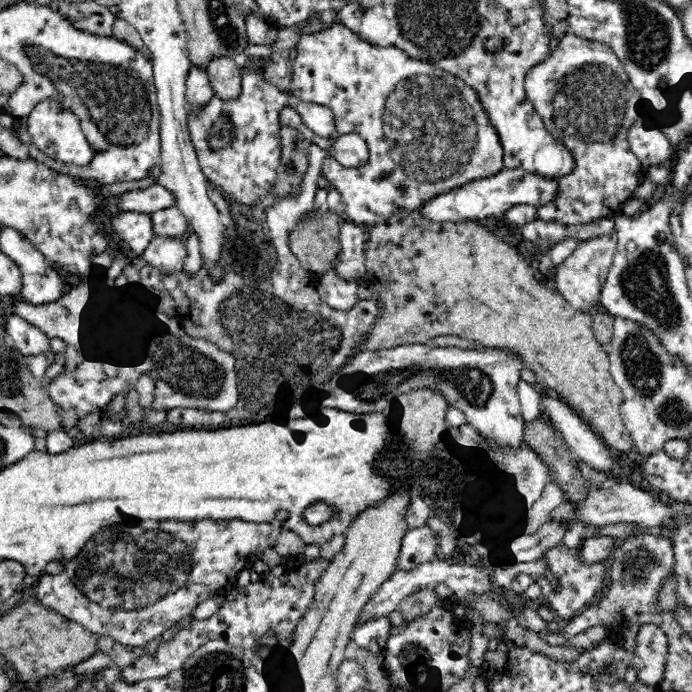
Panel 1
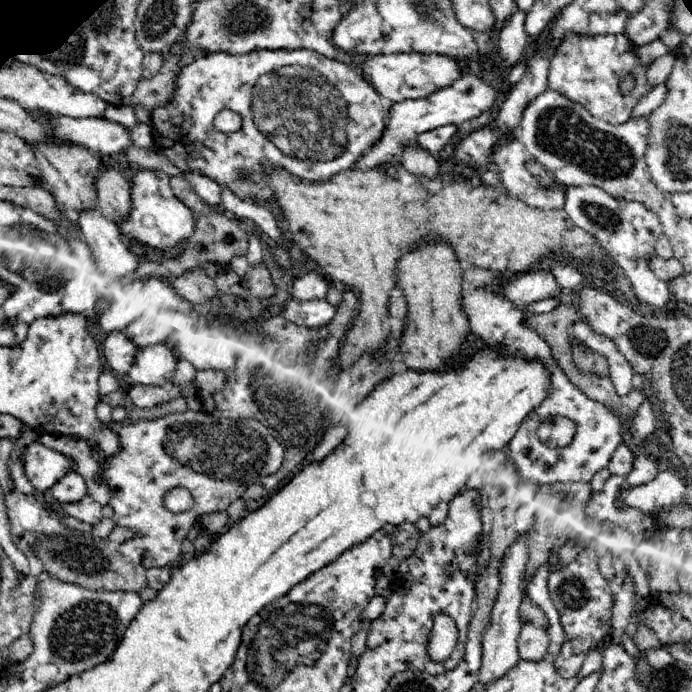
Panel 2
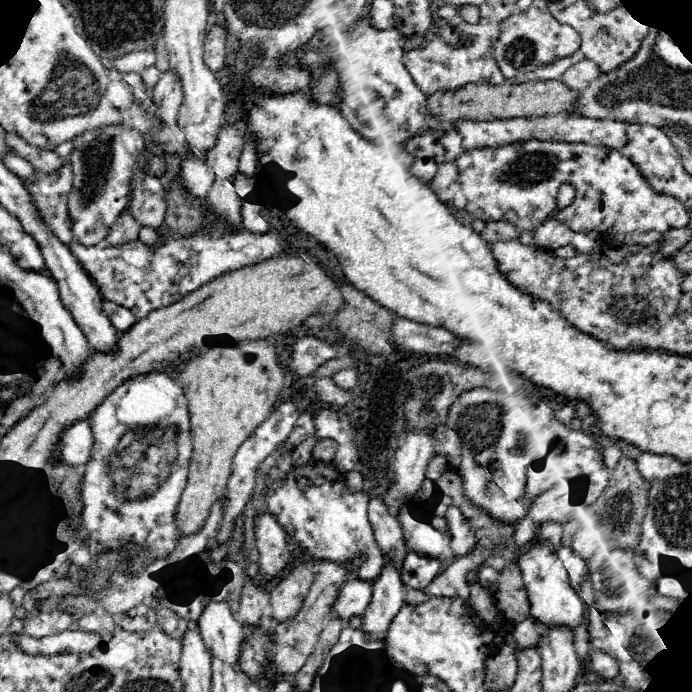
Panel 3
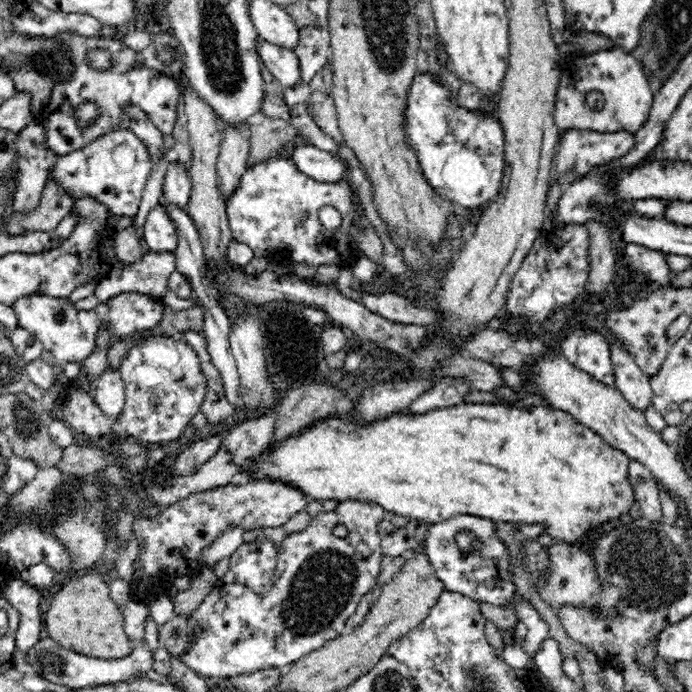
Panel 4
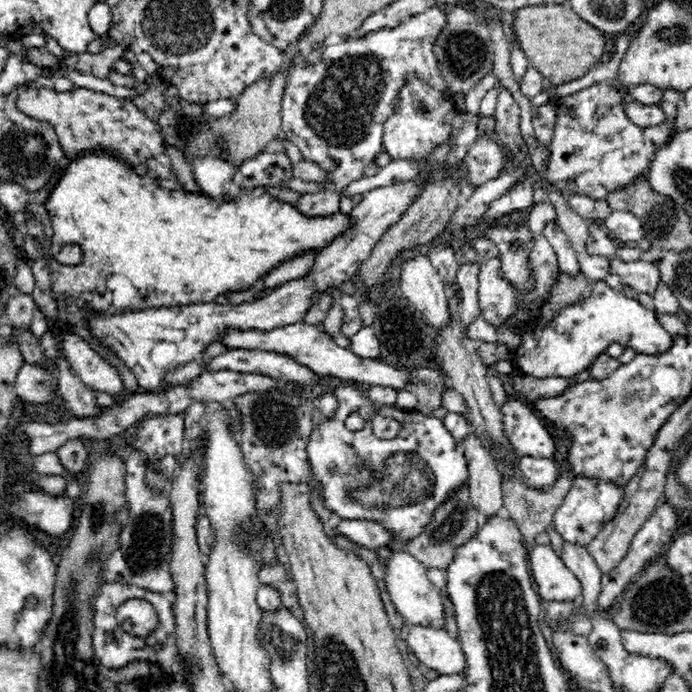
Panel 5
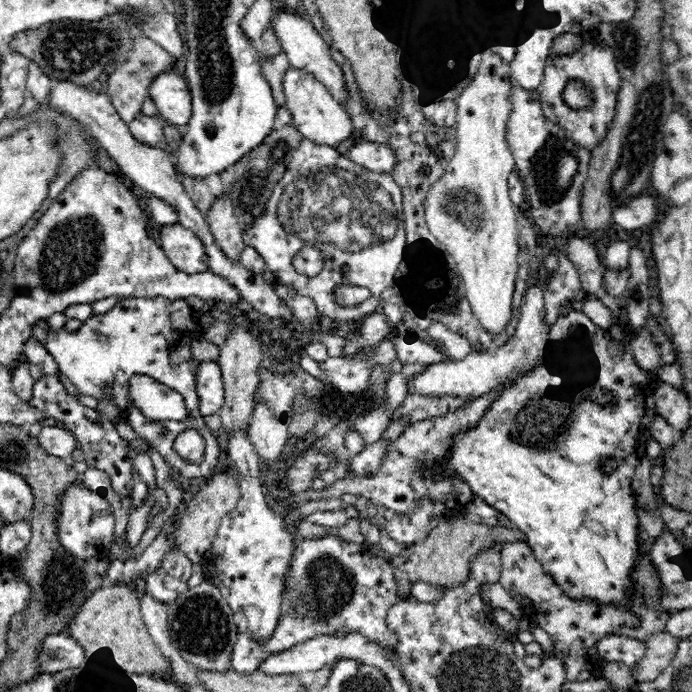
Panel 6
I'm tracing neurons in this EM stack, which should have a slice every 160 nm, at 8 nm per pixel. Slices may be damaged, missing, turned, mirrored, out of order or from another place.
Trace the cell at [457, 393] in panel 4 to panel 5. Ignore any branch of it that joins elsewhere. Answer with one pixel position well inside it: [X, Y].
[295, 268]

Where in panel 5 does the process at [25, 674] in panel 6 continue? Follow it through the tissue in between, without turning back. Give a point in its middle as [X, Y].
[668, 227]

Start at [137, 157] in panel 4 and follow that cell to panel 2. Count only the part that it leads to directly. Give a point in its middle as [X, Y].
[50, 381]

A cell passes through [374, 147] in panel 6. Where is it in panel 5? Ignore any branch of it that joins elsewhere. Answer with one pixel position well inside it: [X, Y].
[370, 534]

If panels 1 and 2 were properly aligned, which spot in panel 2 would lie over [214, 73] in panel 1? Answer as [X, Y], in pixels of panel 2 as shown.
[86, 179]

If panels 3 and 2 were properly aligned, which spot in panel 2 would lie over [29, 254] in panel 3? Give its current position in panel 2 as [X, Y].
[533, 63]

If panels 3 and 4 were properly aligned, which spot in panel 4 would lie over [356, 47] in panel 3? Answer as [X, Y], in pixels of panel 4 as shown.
[525, 575]

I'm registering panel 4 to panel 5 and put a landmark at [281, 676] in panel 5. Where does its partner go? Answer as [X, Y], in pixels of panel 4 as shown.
[444, 24]

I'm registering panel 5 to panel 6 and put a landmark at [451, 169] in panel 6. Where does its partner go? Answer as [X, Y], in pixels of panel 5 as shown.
[260, 533]

